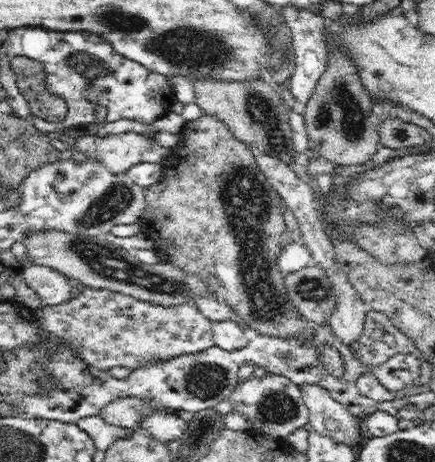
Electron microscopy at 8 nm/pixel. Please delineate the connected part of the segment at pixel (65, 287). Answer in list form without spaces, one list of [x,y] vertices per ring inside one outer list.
[[[28,264],[20,274],[24,282],[33,290],[43,306],[63,304],[70,300],[73,286],[70,280],[58,270],[47,266]]]

